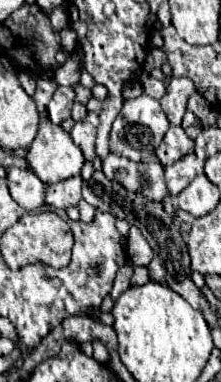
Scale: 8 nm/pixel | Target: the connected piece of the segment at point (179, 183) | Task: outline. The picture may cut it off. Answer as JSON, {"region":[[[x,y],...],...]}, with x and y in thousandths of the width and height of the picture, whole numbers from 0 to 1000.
{"region":[[[842,403],[796,429],[751,435],[751,482],[769,513],[805,513],[878,471],[878,461],[914,450],[923,450],[923,424],[887,403]]]}

